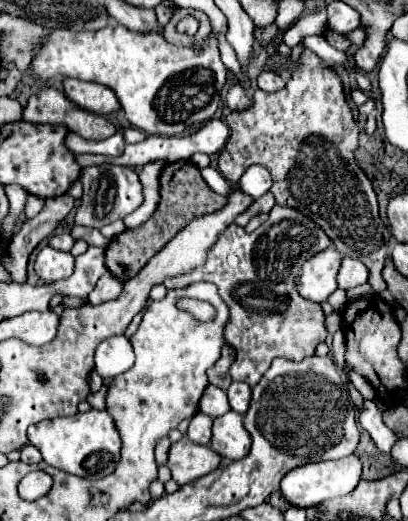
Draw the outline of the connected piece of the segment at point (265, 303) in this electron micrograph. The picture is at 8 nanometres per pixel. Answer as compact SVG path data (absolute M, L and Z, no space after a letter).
M273 206L267 222L263 222L255 232L247 234L237 224L227 226L227 230L223 230L223 234L219 234L217 244L209 250L207 262L203 266L187 272L187 274L171 276L163 284L165 284L165 288L171 290L171 288L183 288L185 284L205 280L205 282L213 282L219 288L219 296L225 300L225 304L231 310L231 318L225 326L225 338L237 352L235 362L231 364L229 372L231 372L233 380L241 380L241 382L247 382L249 386L255 386L263 378L267 368L271 366L273 358L283 356L283 358L291 358L291 360L303 360L303 358L315 354L317 344L325 342L327 330L323 326L323 310L319 304L301 298L301 294L297 292L297 286L295 286L295 278L297 278L303 262L307 258L311 258L311 254L317 254L317 252L325 250L327 246L331 246L331 240L313 220L309 220L307 216L303 216L297 210L291 210L287 206Z

